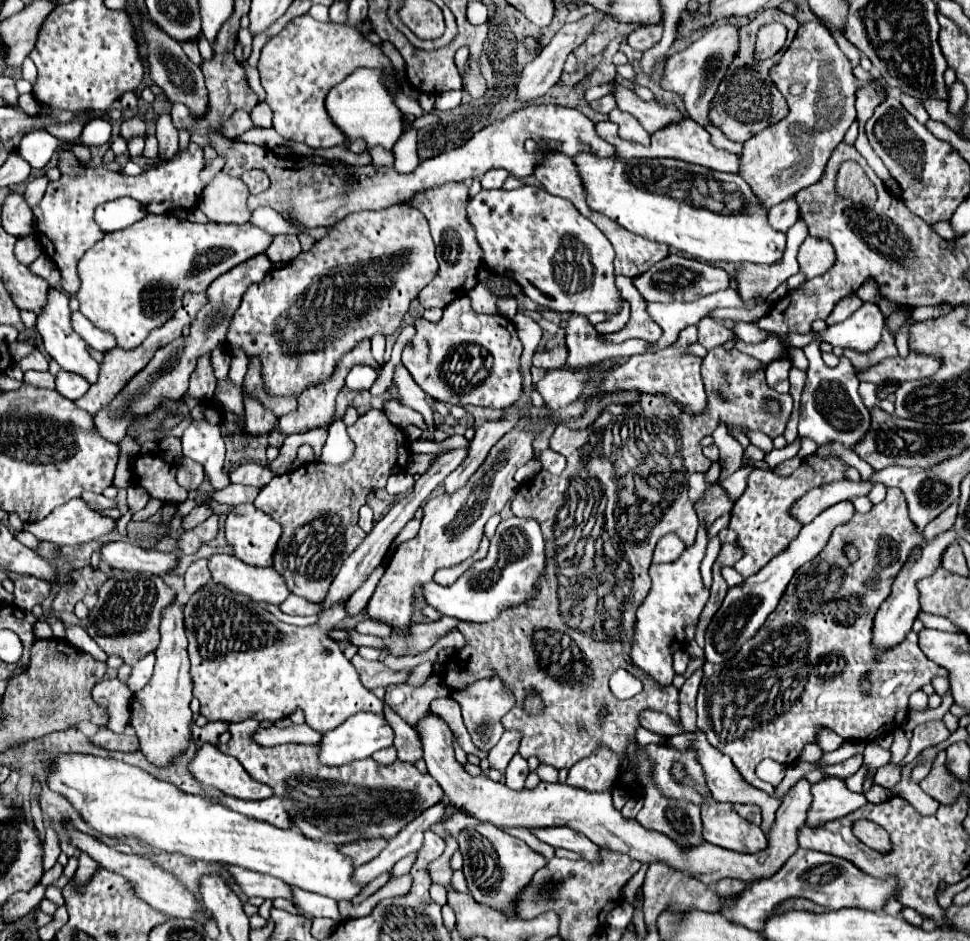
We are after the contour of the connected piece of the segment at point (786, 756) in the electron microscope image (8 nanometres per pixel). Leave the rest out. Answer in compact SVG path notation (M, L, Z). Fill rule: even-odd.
M889 489L889 491L887 491L887 499L881 501L879 505L875 505L867 515L859 515L859 513L857 513L849 523L843 523L843 525L835 527L835 531L831 533L831 539L829 539L829 543L825 545L825 549L823 549L815 559L811 559L811 561L805 563L801 569L797 569L795 577L793 577L791 583L787 585L787 591L783 593L783 597L781 597L781 601L779 601L779 605L777 605L777 611L773 611L773 613L769 615L767 623L759 629L759 633L757 633L751 641L747 641L747 643L739 649L739 653L737 653L729 663L725 663L725 665L705 663L705 665L703 665L703 681L701 681L699 695L697 695L697 729L705 733L707 741L711 741L713 747L717 747L721 753L725 753L725 755L731 757L731 761L735 763L735 767L739 769L739 773L745 777L745 781L747 781L749 785L753 785L753 787L757 787L757 789L761 789L761 791L765 791L765 793L771 795L771 783L765 783L765 781L761 781L759 777L755 777L755 767L757 767L763 759L767 759L767 757L771 757L773 761L779 761L779 763L783 763L783 765L791 765L791 763L799 757L801 747L803 747L805 743L813 743L813 741L815 741L815 729L817 729L817 727L829 727L829 729L833 729L839 737L843 737L843 739L847 739L847 741L871 741L871 739L875 739L875 737L879 737L879 735L883 735L883 733L893 733L893 731L905 721L905 717L907 717L907 701L909 701L909 695L911 695L913 691L917 691L917 689L921 689L923 685L931 683L933 677L945 677L945 679L949 679L949 673L945 673L945 669L941 669L937 663L929 661L929 659L923 655L923 651L917 647L917 643L915 643L915 659L893 659L893 651L879 655L879 653L873 649L873 645L871 645L873 617L875 617L879 605L889 597L891 585L893 585L897 573L901 571L901 565L905 565L909 551L911 551L919 541L921 541L921 537L917 535L917 529L915 529L913 521L911 521L909 515L907 515L907 501L905 501L905 495L903 495L899 489ZM849 545L857 547L857 551L859 551L859 559L857 559L857 561L849 561L849 559L847 559L845 547L849 547ZM823 585L835 585L835 587L831 587L831 597L825 597L825 599L823 599ZM863 673L869 673L869 679L871 679L871 685L873 685L873 687L871 687L871 693L867 693L867 695L861 695L861 691L859 691L859 679L861 679Z

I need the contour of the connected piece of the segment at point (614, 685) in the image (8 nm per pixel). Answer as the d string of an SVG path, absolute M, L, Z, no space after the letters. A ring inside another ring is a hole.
M625 669L615 671L615 673L611 675L609 685L611 685L611 691L613 691L613 695L615 695L617 699L629 699L629 697L637 695L637 693L643 689L641 681L635 679L635 677L633 677L629 671L625 671Z

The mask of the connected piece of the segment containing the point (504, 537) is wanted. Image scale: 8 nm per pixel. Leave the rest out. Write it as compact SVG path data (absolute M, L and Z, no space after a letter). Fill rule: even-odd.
M511 517L501 521L485 559L477 561L469 571L465 571L453 585L443 587L435 581L423 585L423 595L427 603L441 611L441 615L457 617L463 621L487 623L501 615L501 611L529 601L537 595L537 585L545 575L545 541L537 519L531 517Z

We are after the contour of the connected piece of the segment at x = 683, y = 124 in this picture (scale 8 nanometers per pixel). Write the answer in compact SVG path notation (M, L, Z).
M687 117L685 121L679 121L677 125L667 125L665 129L659 129L657 133L651 135L651 143L649 145L641 145L635 141L625 141L617 135L617 125L613 125L611 121L601 121L595 125L597 135L607 141L609 145L615 147L615 157L619 159L633 159L633 157L673 157L673 159L681 159L687 163L695 163L695 165L703 165L715 171L725 171L725 173L737 173L739 169L739 157L735 153L717 149L711 141L709 141L709 133L705 127L697 125L691 117Z

